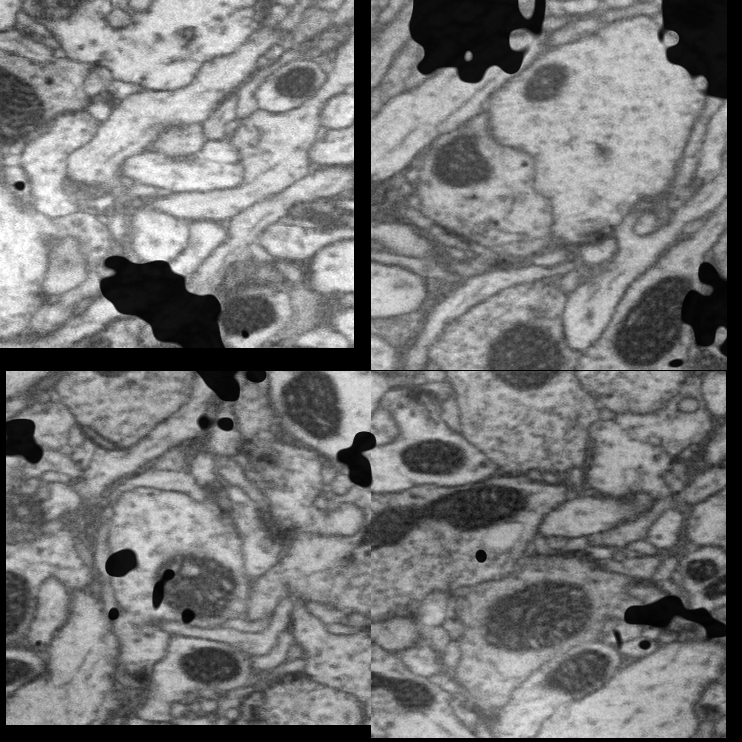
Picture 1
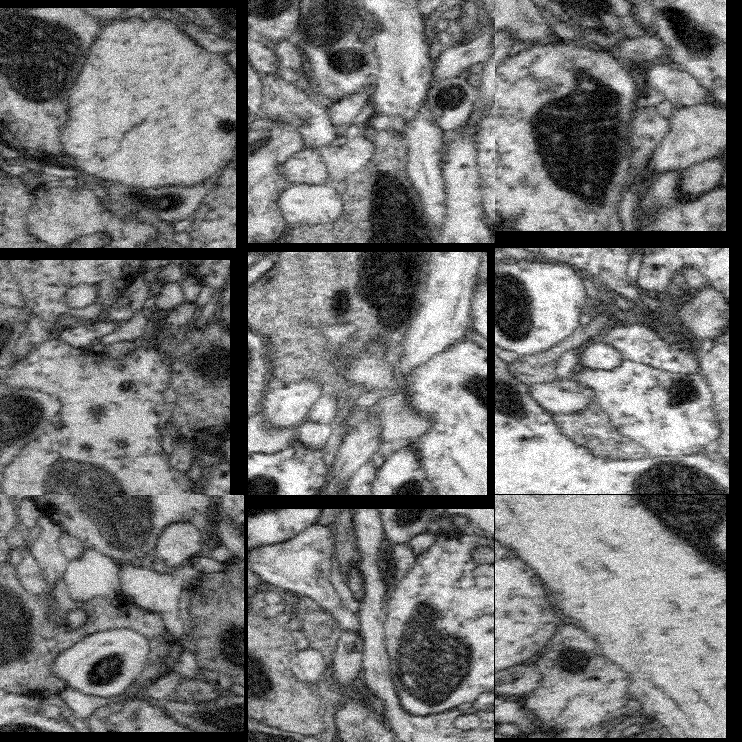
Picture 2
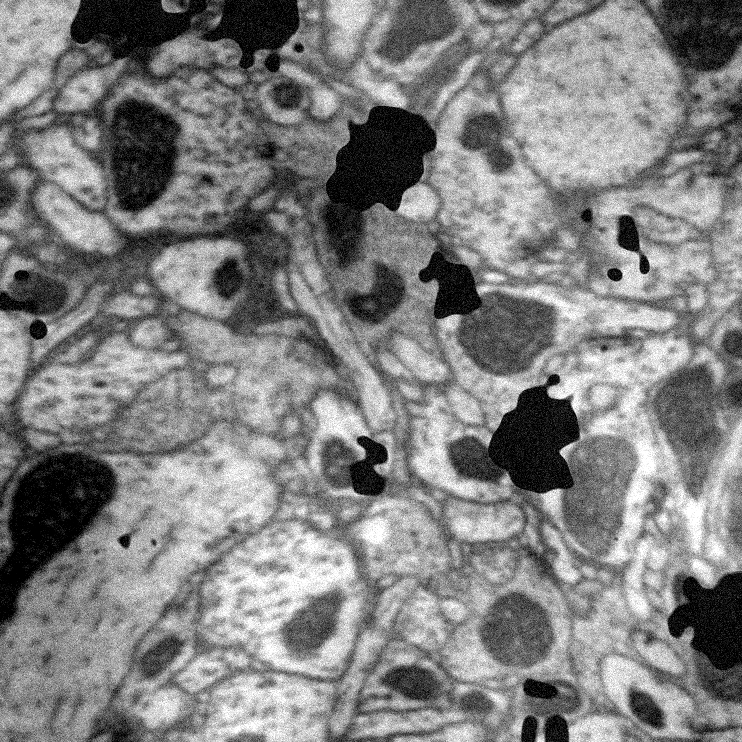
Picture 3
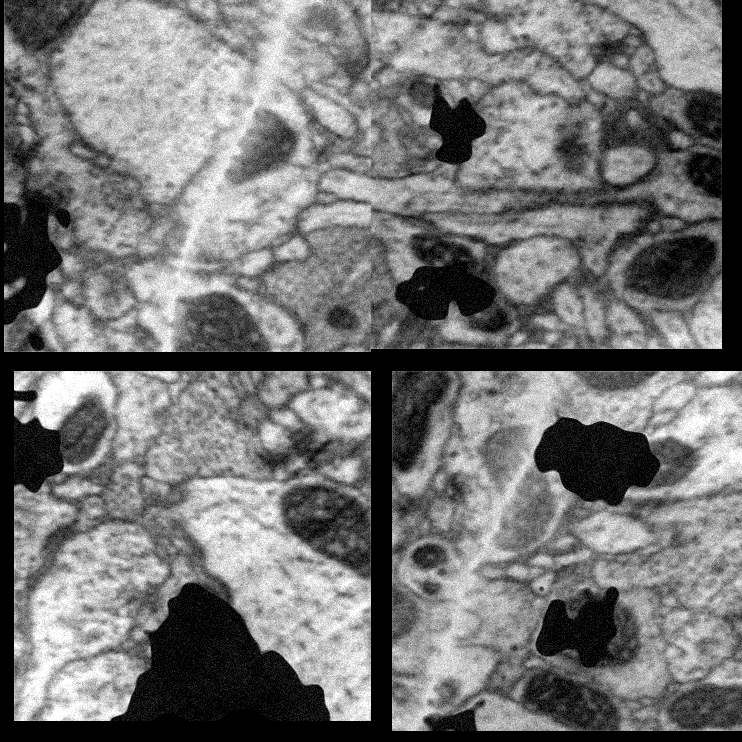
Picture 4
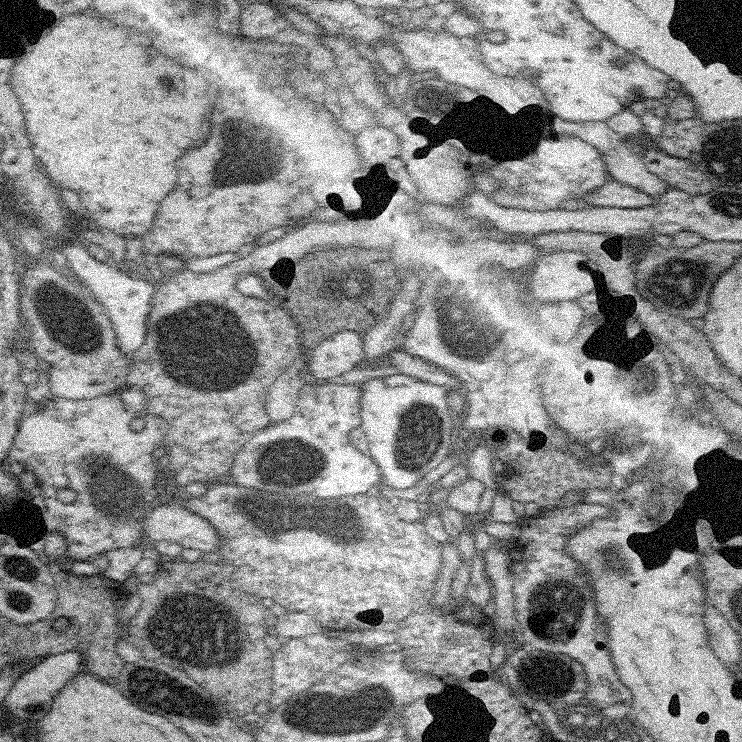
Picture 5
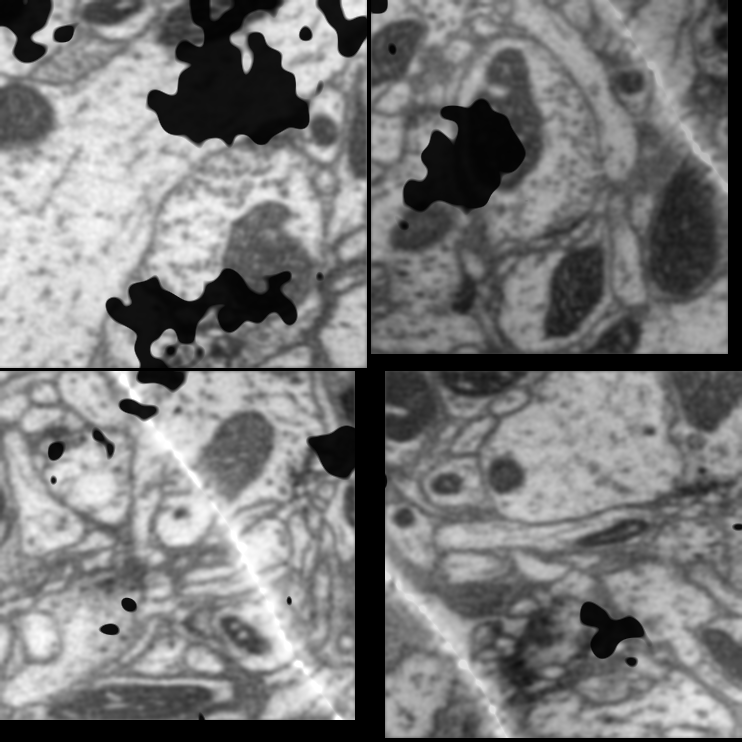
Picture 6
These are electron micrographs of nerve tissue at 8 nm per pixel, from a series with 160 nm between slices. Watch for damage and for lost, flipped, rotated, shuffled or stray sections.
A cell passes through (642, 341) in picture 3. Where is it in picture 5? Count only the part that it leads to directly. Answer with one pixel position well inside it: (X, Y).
(84, 445)

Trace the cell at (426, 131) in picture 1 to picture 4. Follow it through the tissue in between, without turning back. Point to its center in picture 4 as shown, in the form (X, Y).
(334, 118)

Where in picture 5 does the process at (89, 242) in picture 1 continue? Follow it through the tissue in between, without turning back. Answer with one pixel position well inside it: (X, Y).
(738, 326)

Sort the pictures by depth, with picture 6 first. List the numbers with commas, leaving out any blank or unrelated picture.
6, 2, 3, 4, 5, 1

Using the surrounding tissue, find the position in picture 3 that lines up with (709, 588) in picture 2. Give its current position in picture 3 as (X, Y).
(24, 600)

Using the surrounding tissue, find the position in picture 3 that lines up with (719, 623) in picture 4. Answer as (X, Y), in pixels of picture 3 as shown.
(414, 604)

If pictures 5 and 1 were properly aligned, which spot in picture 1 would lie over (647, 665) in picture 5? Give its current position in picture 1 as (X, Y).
(100, 657)

